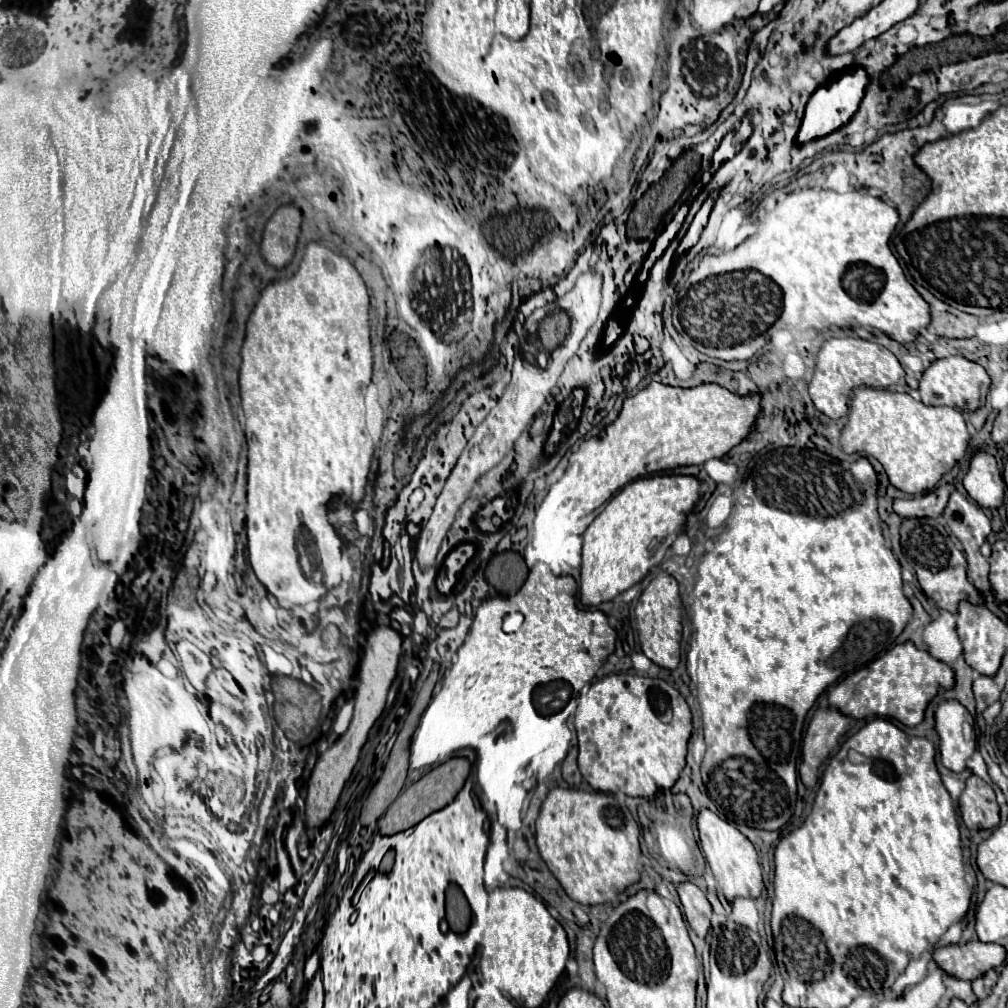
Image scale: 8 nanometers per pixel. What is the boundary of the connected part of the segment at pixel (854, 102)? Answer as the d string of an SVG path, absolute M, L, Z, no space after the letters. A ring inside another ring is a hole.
M864 68L844 70L844 72L828 78L828 82L824 82L824 86L820 86L816 90L816 94L812 94L812 98L808 100L806 110L804 110L804 118L800 124L800 134L796 134L796 142L806 144L810 140L828 136L830 132L842 128L856 114L866 86L868 86L868 74Z

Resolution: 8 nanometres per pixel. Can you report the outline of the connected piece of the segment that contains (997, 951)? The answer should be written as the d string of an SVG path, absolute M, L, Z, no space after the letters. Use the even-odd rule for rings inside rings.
M972 940L962 946L954 944L938 948L934 958L948 974L962 980L974 980L990 968L998 968L1006 960L1006 948L1000 944L984 944L980 940Z

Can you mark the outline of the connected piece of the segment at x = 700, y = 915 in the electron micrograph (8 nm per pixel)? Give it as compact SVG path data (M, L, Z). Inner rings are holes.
M692 882L678 884L678 894L680 894L684 914L686 914L690 928L700 938L704 938L710 930L710 916L712 916L712 906L710 906L706 894Z

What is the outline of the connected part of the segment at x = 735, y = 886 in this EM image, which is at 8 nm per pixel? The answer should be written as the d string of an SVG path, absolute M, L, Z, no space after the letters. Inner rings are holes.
M702 810L698 814L698 830L700 830L700 844L702 852L712 868L716 882L720 884L728 902L736 898L758 898L764 890L762 882L762 868L758 862L758 854L752 842L738 830L733 822L716 816L710 810Z

